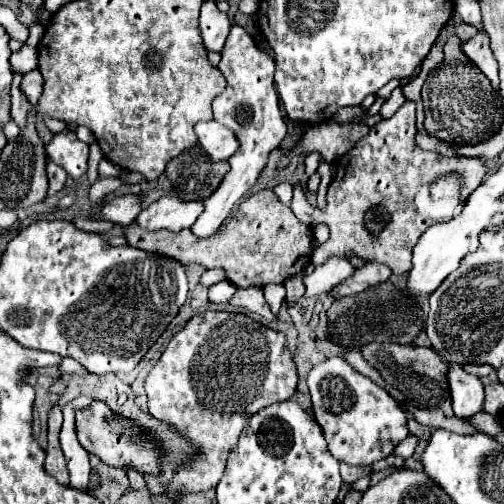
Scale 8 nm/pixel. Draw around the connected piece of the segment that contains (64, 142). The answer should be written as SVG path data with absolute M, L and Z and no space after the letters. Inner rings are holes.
M73 130L55 134L47 146L47 154L57 166L65 168L71 178L81 178L89 170L89 146L79 142Z

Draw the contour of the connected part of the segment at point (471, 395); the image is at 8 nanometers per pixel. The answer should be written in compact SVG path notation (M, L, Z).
M459 364L449 366L449 388L455 406L455 416L469 418L483 410L483 384L477 376L467 374Z

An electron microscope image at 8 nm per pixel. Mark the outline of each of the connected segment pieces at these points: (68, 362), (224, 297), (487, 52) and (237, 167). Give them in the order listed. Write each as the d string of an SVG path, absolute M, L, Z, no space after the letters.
M63 358L61 364L59 364L59 368L61 368L63 374L79 374L79 376L83 376L83 378L91 376L91 372L89 372L87 368L83 368L83 366L81 366L77 360L73 360L73 358Z
M221 280L221 282L217 282L217 284L213 284L213 286L209 288L209 302L227 304L233 294L235 294L233 284L229 284L229 280Z
M479 30L471 40L463 44L463 52L491 80L493 88L497 88L497 62L493 60L487 32Z
M237 24L231 26L231 32L221 50L221 56L223 58L219 62L219 70L227 80L227 88L213 102L213 112L219 124L235 132L241 146L231 156L229 160L231 170L225 174L223 182L217 186L217 190L209 198L203 200L205 210L193 224L193 232L197 236L211 236L213 232L217 232L217 228L225 222L227 214L231 212L233 204L257 184L269 154L283 142L287 134L287 126L279 110L279 96L273 86L273 72L275 72L273 58L267 52L263 52L255 44L253 36Z

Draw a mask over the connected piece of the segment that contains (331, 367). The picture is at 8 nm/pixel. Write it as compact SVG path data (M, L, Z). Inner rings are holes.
M327 358L317 364L307 378L313 412L323 428L329 452L351 466L369 466L387 458L393 448L409 434L407 418L381 386L351 368L343 358Z

